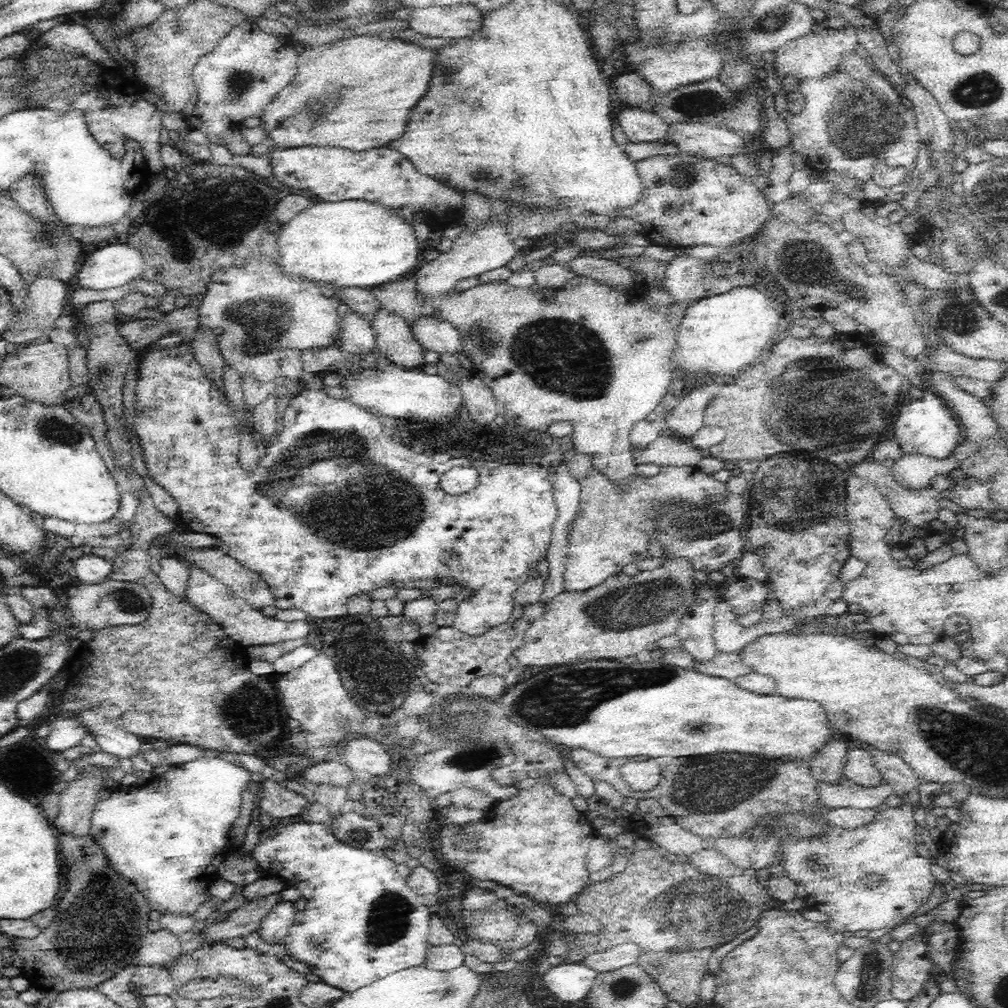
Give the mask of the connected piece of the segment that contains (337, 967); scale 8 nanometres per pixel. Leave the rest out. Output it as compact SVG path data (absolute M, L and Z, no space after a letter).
M273 821L268 828L262 828L252 856L268 876L283 879L287 885L298 888L306 898L306 908L296 911L295 923L283 941L285 959L305 964L309 972L316 974L324 984L345 994L352 994L376 980L422 965L425 961L430 934L430 912L397 871L394 861L382 849L362 850L348 846L334 838L324 822L283 824Z

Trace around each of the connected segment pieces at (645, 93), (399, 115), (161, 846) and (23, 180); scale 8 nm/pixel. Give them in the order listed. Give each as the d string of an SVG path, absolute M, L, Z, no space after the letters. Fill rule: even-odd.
M634 71L614 77L614 88L618 98L630 108L639 108L649 102L654 90Z
M377 35L352 36L342 40L333 40L318 46L304 47L304 51L299 54L296 78L286 88L280 90L259 113L260 122L262 122L260 128L268 136L266 144L270 149L279 148L281 151L287 151L290 148L332 147L343 148L352 152L362 152L372 148L387 147L392 140L397 140L404 134L406 119L409 117L412 108L416 106L417 101L420 100L420 96L428 90L428 82L432 78L435 50L436 48L424 48L418 44L402 41L398 38L382 39Z
M202 756L192 762L177 766L182 772L168 771L170 782L176 786L186 786L188 782L192 788L170 788L168 794L158 790L148 790L146 786L129 789L112 789L110 796L99 800L91 816L89 834L94 844L100 847L107 865L113 872L118 873L142 892L149 902L151 910L160 914L177 914L188 916L198 910L202 902L206 902L210 883L214 878L188 878L188 876L202 876L214 874L214 864L222 861L222 854L228 849L232 824L237 820L242 806L242 792L248 788L251 772L235 763L224 762L222 756L210 758Z
M28 171L18 177L7 190L20 208L39 221L44 222L57 218L48 193L44 189L42 173Z

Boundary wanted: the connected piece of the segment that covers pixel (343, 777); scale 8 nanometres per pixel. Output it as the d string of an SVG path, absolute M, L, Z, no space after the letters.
M337 759L334 761L315 762L308 765L301 770L301 776L307 785L312 787L321 784L348 787L348 784L355 780L353 771Z

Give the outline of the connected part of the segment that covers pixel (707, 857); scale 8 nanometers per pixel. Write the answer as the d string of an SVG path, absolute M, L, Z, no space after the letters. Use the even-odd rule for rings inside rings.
M703 850L689 854L687 862L701 875L717 876L720 878L742 875L743 868L732 864L718 851Z

